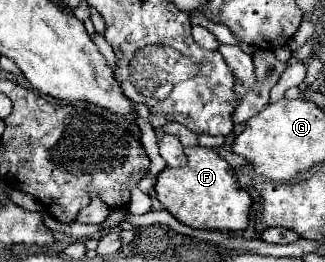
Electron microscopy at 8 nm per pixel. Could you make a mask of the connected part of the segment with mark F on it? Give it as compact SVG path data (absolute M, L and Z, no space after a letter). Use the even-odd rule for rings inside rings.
M186 148L188 164L180 168L164 168L156 182L156 198L182 224L198 230L240 232L248 226L252 198L238 186L232 166L212 148Z

